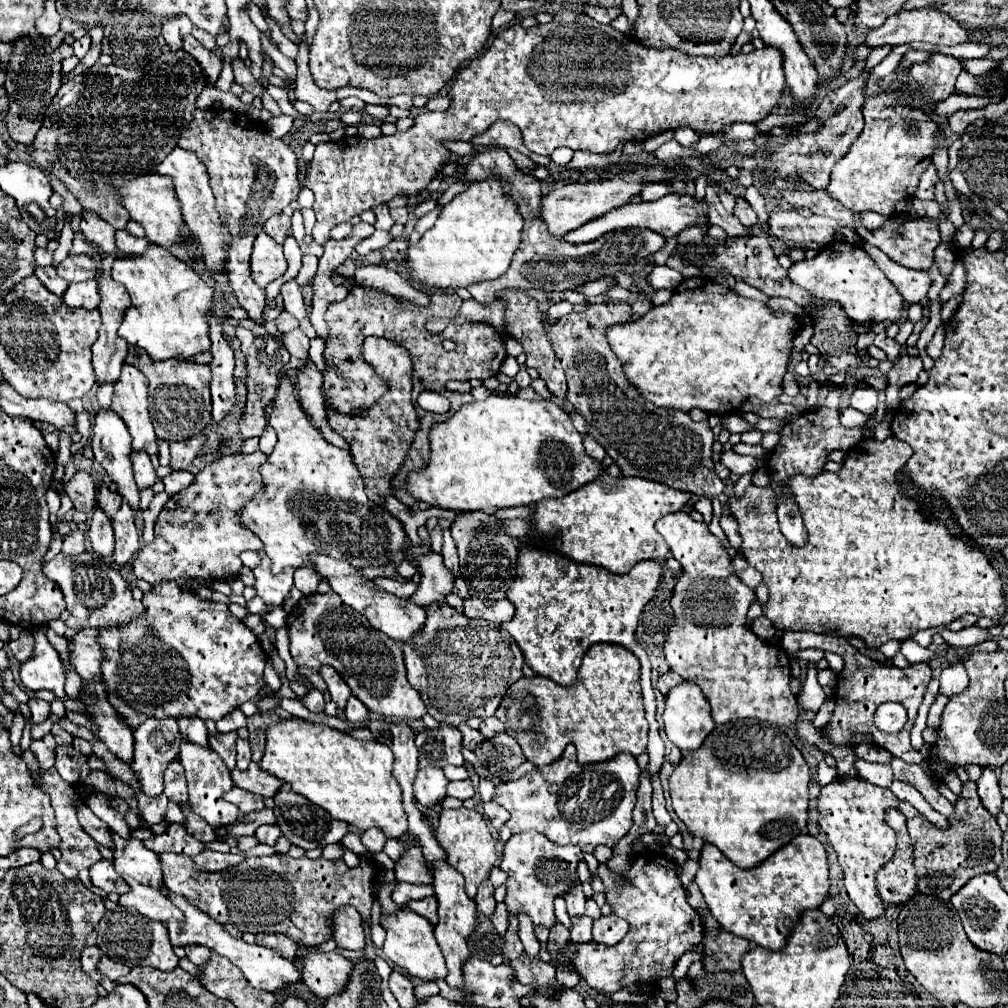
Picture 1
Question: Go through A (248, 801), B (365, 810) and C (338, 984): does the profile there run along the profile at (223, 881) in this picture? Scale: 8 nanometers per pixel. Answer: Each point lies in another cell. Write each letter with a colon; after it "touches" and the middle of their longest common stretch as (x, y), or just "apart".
A: apart
B: apart
C: touches (306, 946)

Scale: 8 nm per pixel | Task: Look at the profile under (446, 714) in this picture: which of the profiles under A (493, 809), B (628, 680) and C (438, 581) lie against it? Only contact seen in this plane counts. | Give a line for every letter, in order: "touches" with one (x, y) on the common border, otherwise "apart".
A: apart
B: touches (502, 697)
C: touches (433, 602)

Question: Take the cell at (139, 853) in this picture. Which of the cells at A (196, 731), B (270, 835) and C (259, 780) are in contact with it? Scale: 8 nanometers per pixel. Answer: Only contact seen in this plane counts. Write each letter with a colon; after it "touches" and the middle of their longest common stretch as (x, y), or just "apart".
A: apart
B: apart
C: apart

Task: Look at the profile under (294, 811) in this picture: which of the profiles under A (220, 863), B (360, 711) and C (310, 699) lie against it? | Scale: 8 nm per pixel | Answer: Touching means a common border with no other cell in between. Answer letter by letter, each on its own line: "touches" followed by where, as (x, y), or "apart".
A: apart
B: apart
C: apart

